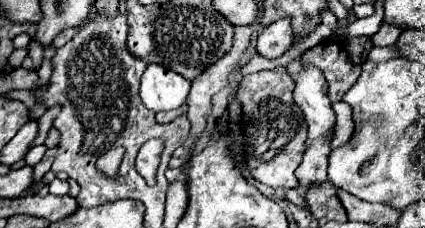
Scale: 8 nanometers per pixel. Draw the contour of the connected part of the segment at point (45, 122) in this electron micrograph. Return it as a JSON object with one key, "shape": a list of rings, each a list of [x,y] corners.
{"shape":[[[50,106],[50,108],[42,114],[42,118],[38,120],[38,122],[40,122],[40,136],[38,136],[36,144],[42,144],[42,142],[46,140],[48,132],[50,132],[50,128],[52,128],[52,120],[58,116],[60,110],[62,110],[62,106]]]}

